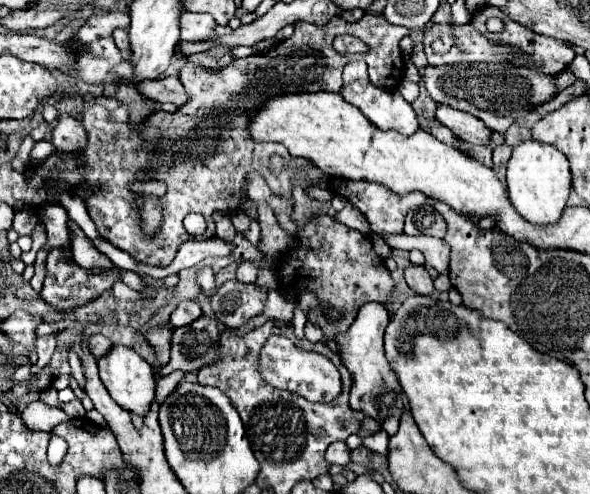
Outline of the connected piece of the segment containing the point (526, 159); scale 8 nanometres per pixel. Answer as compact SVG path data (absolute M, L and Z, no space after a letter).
M526 139L512 147L512 157L508 161L506 171L506 183L508 183L508 197L516 211L526 217L534 225L546 225L558 221L558 215L562 215L562 209L566 207L568 191L570 191L570 163L564 157L562 151L558 151L554 145Z

